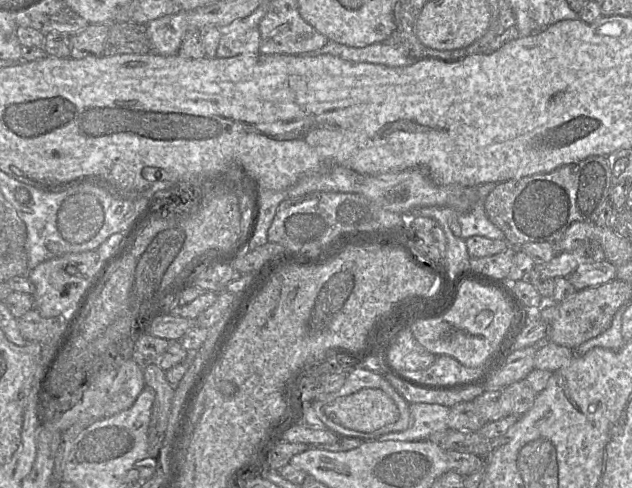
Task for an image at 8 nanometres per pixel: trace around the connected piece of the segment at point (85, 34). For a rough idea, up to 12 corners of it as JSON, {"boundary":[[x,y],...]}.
{"boundary":[[110,24],[71,35],[70,57],[101,56]]}

